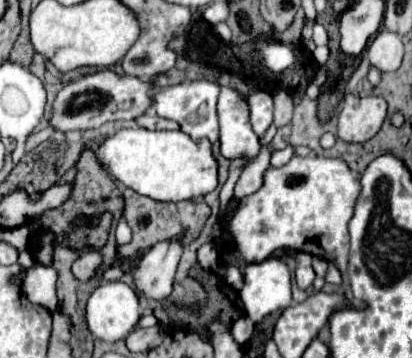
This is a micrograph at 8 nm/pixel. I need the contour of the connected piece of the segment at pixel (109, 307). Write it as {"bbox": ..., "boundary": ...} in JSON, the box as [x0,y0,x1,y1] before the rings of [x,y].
{"bbox":[86,282,140,342],"boundary":[[[104,282],[88,298],[86,322],[90,332],[104,340],[116,342],[126,338],[140,318],[140,302],[124,282]]]}

